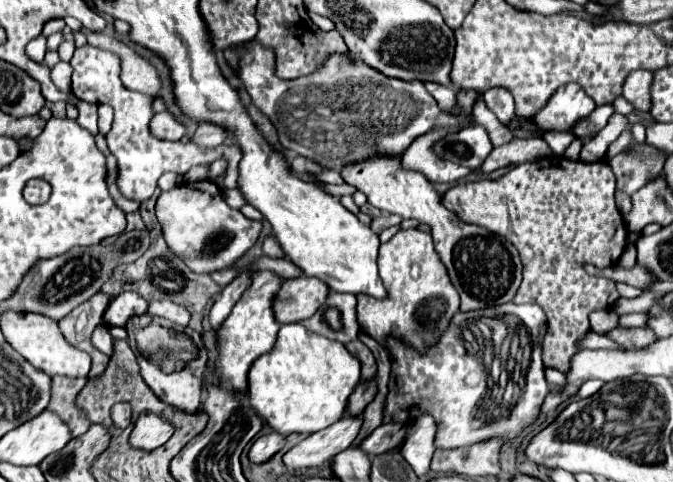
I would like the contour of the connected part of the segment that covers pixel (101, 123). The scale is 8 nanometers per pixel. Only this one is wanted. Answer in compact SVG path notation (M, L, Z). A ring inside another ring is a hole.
M98 105L98 129L102 135L106 135L112 127L112 107L110 105Z

